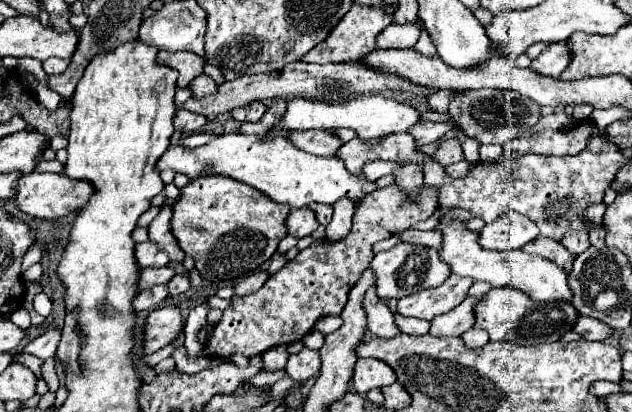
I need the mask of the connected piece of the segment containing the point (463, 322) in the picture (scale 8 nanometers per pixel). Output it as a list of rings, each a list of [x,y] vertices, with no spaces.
[[[465,297],[465,301],[461,305],[457,305],[453,311],[433,319],[429,333],[439,335],[439,337],[463,335],[475,323],[475,307],[479,301],[481,301],[481,297]]]

